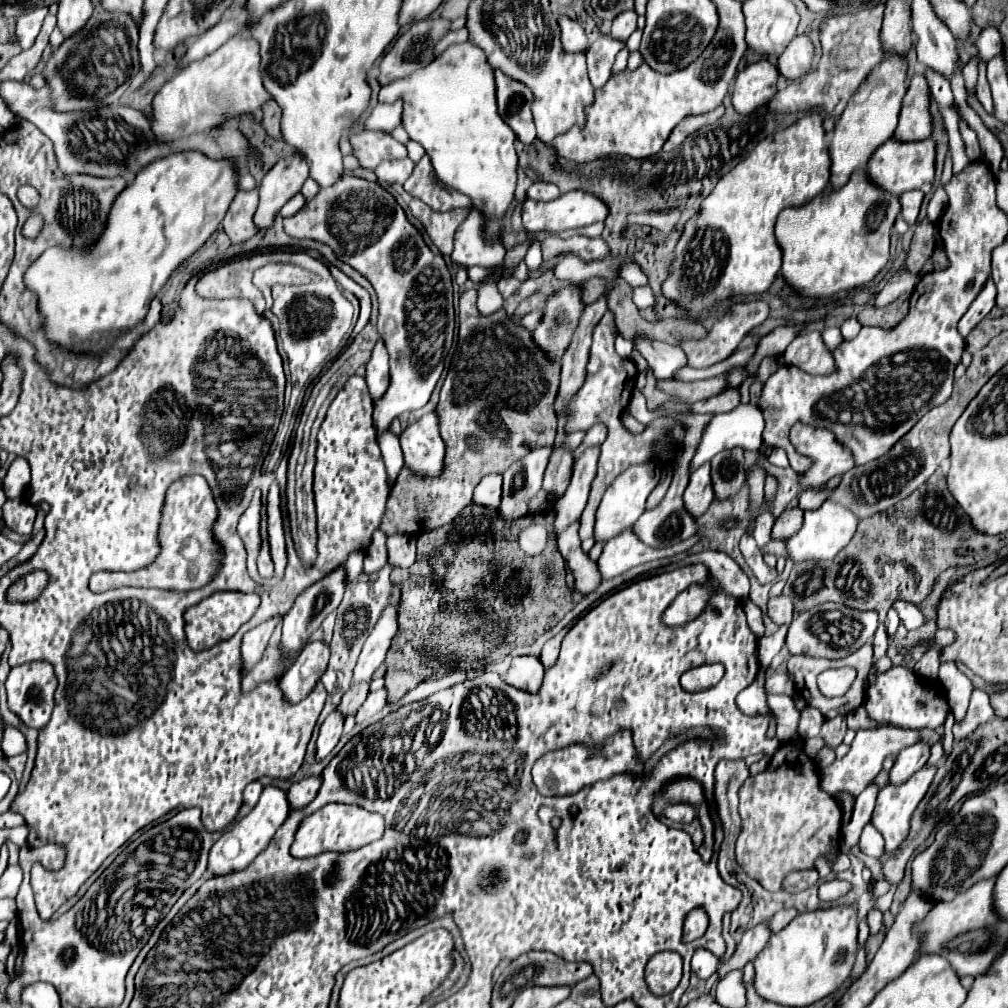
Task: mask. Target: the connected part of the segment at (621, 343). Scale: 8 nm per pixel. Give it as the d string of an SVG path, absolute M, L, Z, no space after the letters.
M619 334L615 341L615 350L622 358L629 358L633 350L633 343Z

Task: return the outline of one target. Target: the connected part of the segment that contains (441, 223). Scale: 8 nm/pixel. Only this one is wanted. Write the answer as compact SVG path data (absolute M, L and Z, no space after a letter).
M412 199L410 211L422 221L426 233L430 235L430 239L438 247L438 251L444 257L448 257L452 253L452 233L458 229L462 219L466 217L466 209L452 209L452 211L440 213L440 211L432 211L420 199Z

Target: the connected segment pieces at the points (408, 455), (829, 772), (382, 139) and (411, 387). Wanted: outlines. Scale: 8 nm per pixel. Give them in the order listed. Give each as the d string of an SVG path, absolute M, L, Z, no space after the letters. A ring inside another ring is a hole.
M436 409L404 429L399 440L406 469L420 477L442 475L446 443L440 435L440 415Z
M882 725L876 729L858 729L848 755L844 755L842 759L836 759L832 765L820 769L820 787L832 795L834 795L834 791L850 791L852 795L860 795L862 789L866 789L872 783L872 779L880 773L882 761L888 755L896 757L902 749L906 749L918 741L922 741L918 731L900 729L900 727L892 727L892 725Z
M362 131L350 135L354 155L366 169L376 169L382 161L406 159L406 147L386 131Z
M344 175L344 177L340 177L338 183L334 183L334 185L326 187L326 189L322 189L312 201L308 201L308 203L302 207L302 211L298 211L298 213L292 215L292 217L286 217L286 219L284 219L284 231L286 231L290 237L296 237L296 239L314 239L314 241L320 241L320 243L328 245L328 247L338 255L340 261L344 261L344 263L348 263L350 267L354 267L356 271L360 271L360 273L372 283L372 287L374 287L374 291L376 291L376 295L378 295L378 303L380 303L380 311L378 311L378 333L380 333L380 337L384 339L386 349L388 349L388 355L390 355L390 387L386 389L386 393L384 393L384 395L376 401L376 405L374 405L374 425L376 425L376 431L382 433L384 429L390 427L392 419L396 419L398 415L402 415L402 413L406 413L406 411L414 411L414 409L424 407L426 401L430 399L430 393L432 393L436 381L438 381L440 375L442 375L442 369L444 369L444 355L446 355L444 351L446 351L446 347L452 347L452 339L454 339L454 295L452 295L452 277L450 277L450 271L448 271L448 267L446 267L444 257L442 257L440 253L434 253L434 251L424 243L422 233L408 221L404 209L396 203L396 199L392 197L390 191L386 191L384 187L380 187L378 181L366 181L366 179L360 179L360 177L354 177L354 175ZM376 229L384 229L384 233L382 233L378 239L376 239Z

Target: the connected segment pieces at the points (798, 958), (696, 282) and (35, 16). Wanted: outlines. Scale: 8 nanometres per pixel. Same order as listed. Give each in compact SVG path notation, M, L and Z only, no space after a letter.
M836 905L806 911L794 917L782 931L774 933L762 953L754 959L754 989L772 1003L804 1007L834 993L848 977L858 951L856 909Z
M820 115L802 117L788 129L776 131L774 135L762 139L744 161L740 161L730 173L722 175L712 193L702 201L698 215L694 215L684 225L684 231L674 249L672 271L662 283L662 295L676 303L680 309L702 309L702 313L706 313L720 299L730 295L764 293L772 285L782 263L782 251L774 239L774 223L778 213L786 207L802 207L820 195L828 185L828 169L830 157Z
M36 7L36 9L30 9L28 13L24 13L18 19L16 35L18 35L18 43L22 45L22 49L28 49L36 41L46 13L48 13L46 7Z

